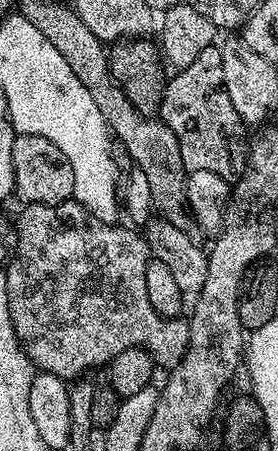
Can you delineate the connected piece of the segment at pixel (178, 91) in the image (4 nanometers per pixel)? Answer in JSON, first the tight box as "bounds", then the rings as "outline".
{"bounds":[158,45,249,180],"outline":[[[218,45],[205,48],[193,64],[168,77],[158,117],[177,136],[181,160],[188,172],[217,172],[217,176],[228,180],[241,176],[247,163],[249,134],[237,116],[233,100],[229,100],[229,92],[223,87],[223,51]]]}

